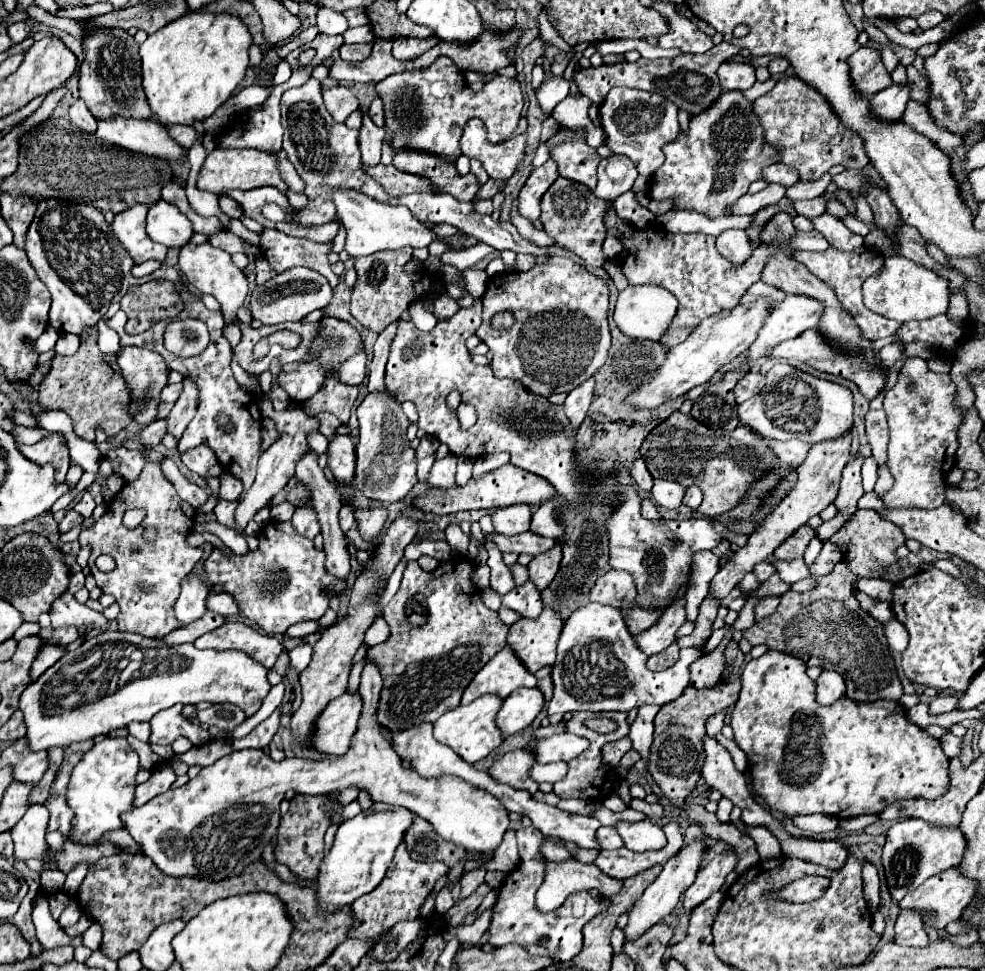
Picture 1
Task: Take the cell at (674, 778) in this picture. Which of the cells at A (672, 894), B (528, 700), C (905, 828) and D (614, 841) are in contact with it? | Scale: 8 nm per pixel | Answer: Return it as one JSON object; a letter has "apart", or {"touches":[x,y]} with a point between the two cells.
{"A":"apart","B":"apart","C":"apart","D":"apart"}

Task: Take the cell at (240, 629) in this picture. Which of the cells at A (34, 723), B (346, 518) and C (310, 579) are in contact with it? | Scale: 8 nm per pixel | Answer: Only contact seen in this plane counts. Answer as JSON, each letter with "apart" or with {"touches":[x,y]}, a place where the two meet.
{"A":{"touches":[235,650]},"B":"apart","C":{"touches":[263,631]}}

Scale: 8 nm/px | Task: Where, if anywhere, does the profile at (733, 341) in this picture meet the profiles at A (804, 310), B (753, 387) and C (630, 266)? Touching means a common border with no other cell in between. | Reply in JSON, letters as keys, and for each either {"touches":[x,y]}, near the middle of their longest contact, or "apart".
{"A":{"touches":[759,329]},"B":"apart","C":{"touches":[703,321]}}

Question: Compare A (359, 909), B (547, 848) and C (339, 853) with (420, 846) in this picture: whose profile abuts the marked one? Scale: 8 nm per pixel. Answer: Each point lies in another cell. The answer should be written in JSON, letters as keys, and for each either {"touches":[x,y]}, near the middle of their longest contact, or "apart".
{"A":{"touches":[422,861]},"B":"apart","C":{"touches":[407,828]}}

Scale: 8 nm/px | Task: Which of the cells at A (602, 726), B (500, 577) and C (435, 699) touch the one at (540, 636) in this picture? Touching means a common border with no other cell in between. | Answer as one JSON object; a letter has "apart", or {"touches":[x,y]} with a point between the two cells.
{"A":"apart","B":"apart","C":{"touches":[506,636]}}

